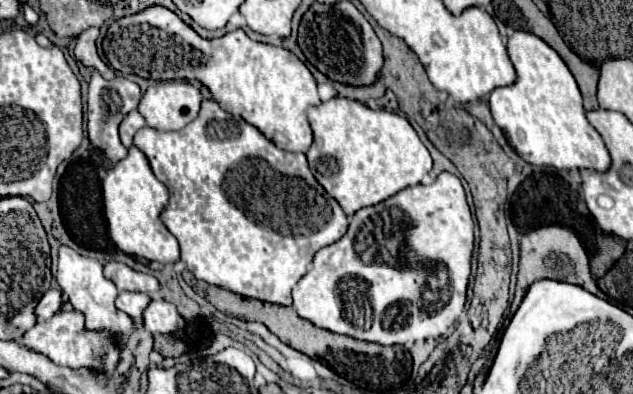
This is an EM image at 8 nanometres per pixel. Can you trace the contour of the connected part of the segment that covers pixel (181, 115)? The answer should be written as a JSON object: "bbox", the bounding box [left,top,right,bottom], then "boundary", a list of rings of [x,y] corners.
{"bbox":[139,80,201,130],"boundary":[[[169,80],[147,88],[139,112],[155,130],[179,130],[197,118],[201,102],[201,90],[191,82]]]}

